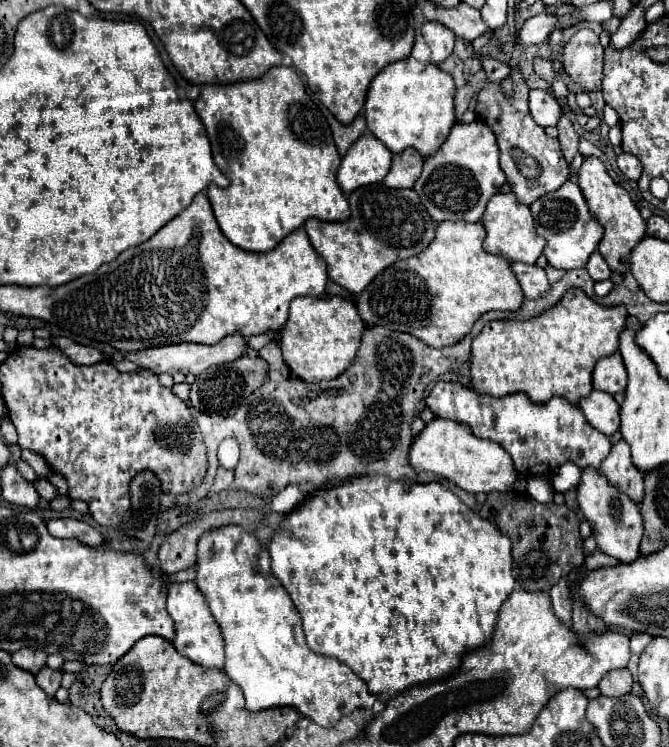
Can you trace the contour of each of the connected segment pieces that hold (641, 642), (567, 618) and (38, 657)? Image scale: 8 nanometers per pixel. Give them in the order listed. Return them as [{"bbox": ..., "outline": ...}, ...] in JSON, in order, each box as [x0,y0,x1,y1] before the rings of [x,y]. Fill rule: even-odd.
[{"bbox":[631,634,651,654],"outline":[[[631,634],[631,652],[641,654],[649,642],[651,642],[649,634]]]},{"bbox":[551,578,571,626],"outline":[[[561,578],[551,590],[551,602],[553,602],[553,610],[555,610],[555,616],[561,618],[567,626],[571,626],[571,598],[569,598],[569,586],[567,586],[567,580]]]},{"bbox":[13,648,47,674],"outline":[[[23,648],[19,652],[13,652],[13,662],[17,666],[23,666],[23,670],[29,670],[37,674],[41,668],[47,666],[47,652],[45,650],[33,650],[33,648]]]}]

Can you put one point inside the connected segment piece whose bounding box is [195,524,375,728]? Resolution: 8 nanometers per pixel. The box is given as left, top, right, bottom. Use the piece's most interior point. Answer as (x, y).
(266, 656)

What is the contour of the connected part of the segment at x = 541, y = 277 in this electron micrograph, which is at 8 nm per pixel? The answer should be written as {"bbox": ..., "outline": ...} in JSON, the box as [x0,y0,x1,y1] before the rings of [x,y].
{"bbox":[511,262,551,300],"outline":[[[515,262],[515,264],[511,264],[511,270],[513,270],[513,274],[517,276],[517,280],[521,284],[523,296],[529,298],[529,300],[535,300],[535,298],[543,296],[551,288],[551,284],[547,282],[545,270],[535,266],[535,264]]]}

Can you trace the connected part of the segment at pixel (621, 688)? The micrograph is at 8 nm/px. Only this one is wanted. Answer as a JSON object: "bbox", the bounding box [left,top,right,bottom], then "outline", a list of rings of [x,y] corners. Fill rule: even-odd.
{"bbox":[599,668,633,696],"outline":[[[627,668],[611,670],[599,682],[599,690],[605,696],[623,696],[631,690],[631,686],[633,686],[633,678]]]}

